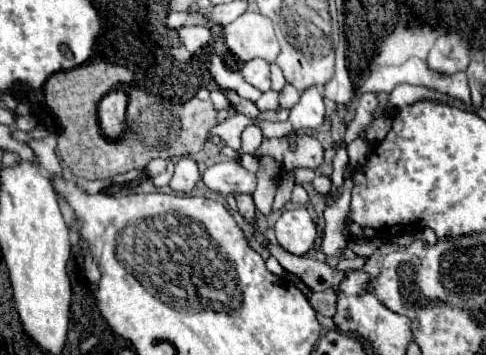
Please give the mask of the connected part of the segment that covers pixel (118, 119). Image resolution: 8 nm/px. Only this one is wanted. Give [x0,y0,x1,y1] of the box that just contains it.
[98,89,128,137]

